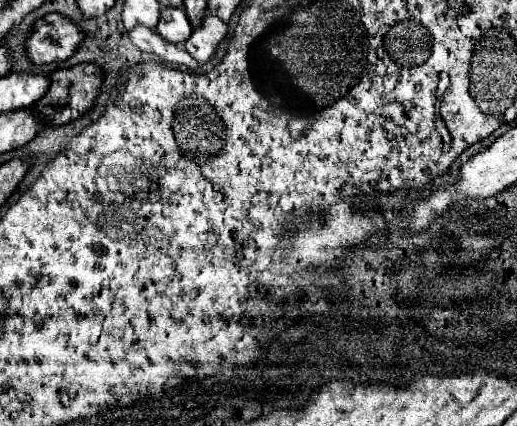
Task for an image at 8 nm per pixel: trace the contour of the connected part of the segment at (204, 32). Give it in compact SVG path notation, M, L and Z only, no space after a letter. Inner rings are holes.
M206 16L204 24L200 24L200 28L196 28L192 36L184 42L184 48L200 64L208 62L216 52L218 44L224 40L226 32L228 32L226 22L222 22L216 16Z

